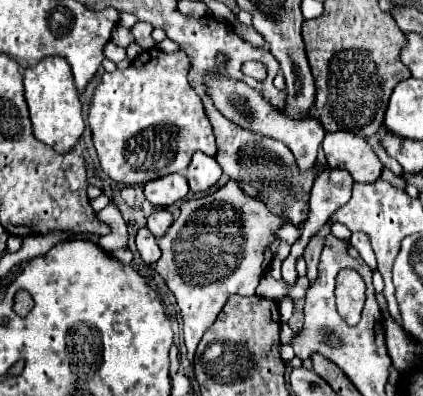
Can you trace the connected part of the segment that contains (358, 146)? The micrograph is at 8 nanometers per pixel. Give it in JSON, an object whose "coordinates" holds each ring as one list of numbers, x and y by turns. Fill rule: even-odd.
{"coordinates":[[348,131,326,133,322,149,328,165,344,167,358,183,376,183,382,175,384,165,364,137]]}

